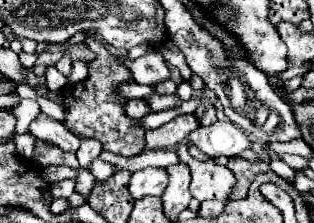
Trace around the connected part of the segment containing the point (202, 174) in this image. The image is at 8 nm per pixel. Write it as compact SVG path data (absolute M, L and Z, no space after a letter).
M187 144L177 146L177 156L183 164L189 166L191 170L191 196L197 198L199 202L203 200L221 200L223 204L229 202L231 188L235 184L235 176L231 174L229 168L217 164L215 160L195 160L189 154Z

